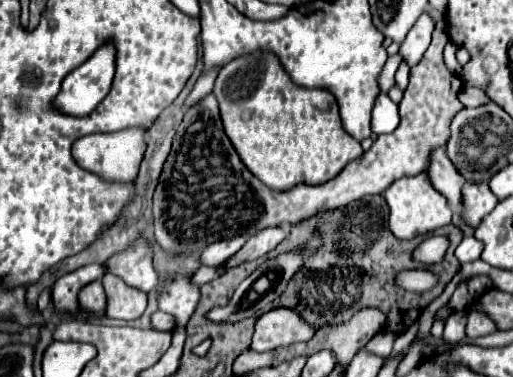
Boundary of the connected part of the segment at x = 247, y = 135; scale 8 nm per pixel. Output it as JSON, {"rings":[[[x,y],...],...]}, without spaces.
{"rings":[[[252,51],[252,55],[242,55],[224,65],[216,79],[214,95],[220,103],[224,131],[234,143],[240,159],[270,189],[286,191],[300,183],[326,183],[328,179],[334,179],[348,161],[358,159],[364,153],[360,143],[344,131],[336,97],[328,89],[296,85],[272,51]]]}

